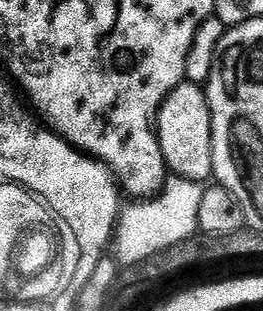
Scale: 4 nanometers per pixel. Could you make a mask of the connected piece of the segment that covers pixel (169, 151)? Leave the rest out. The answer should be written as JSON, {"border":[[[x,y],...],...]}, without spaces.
{"border":[[[184,83],[176,86],[164,98],[163,105],[159,108],[157,132],[163,152],[163,164],[174,176],[191,183],[199,183],[197,181],[210,178],[214,174],[211,108],[206,92],[200,86]]]}

